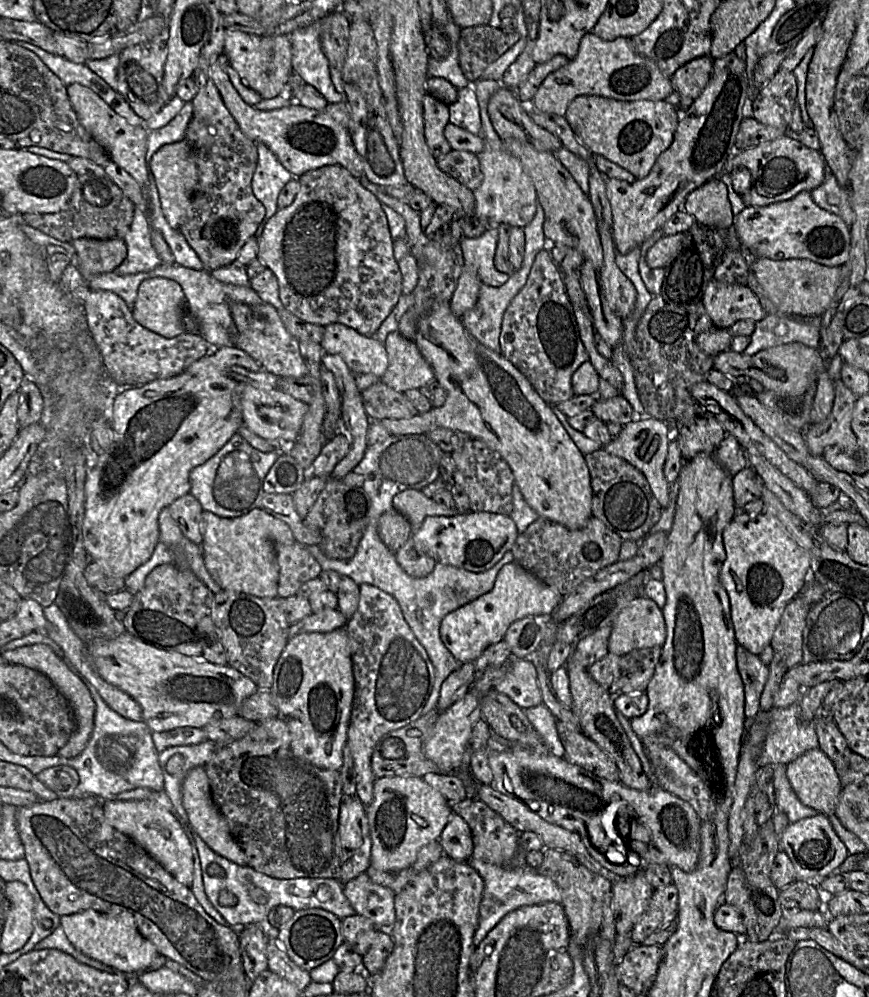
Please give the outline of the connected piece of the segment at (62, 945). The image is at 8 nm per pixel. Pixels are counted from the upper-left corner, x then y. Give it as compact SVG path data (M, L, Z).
M57 926L48 937L38 942L34 947L34 950L43 950L43 949L60 950L62 952L71 955L78 962L81 962L85 965L88 965L92 968L95 968L103 972L119 975L121 977L124 977L127 981L137 980L136 978L140 973L140 972L124 972L84 955L70 943L61 926Z

